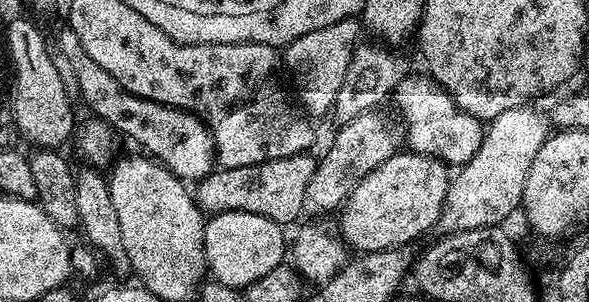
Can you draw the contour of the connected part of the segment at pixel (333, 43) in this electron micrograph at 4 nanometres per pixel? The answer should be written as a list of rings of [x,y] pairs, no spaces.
[[[353,18],[334,23],[333,26],[311,31],[297,38],[283,52],[284,67],[293,74],[298,86],[300,105],[312,117],[328,115],[333,108],[336,94],[343,84],[346,70],[360,39],[360,23]]]

